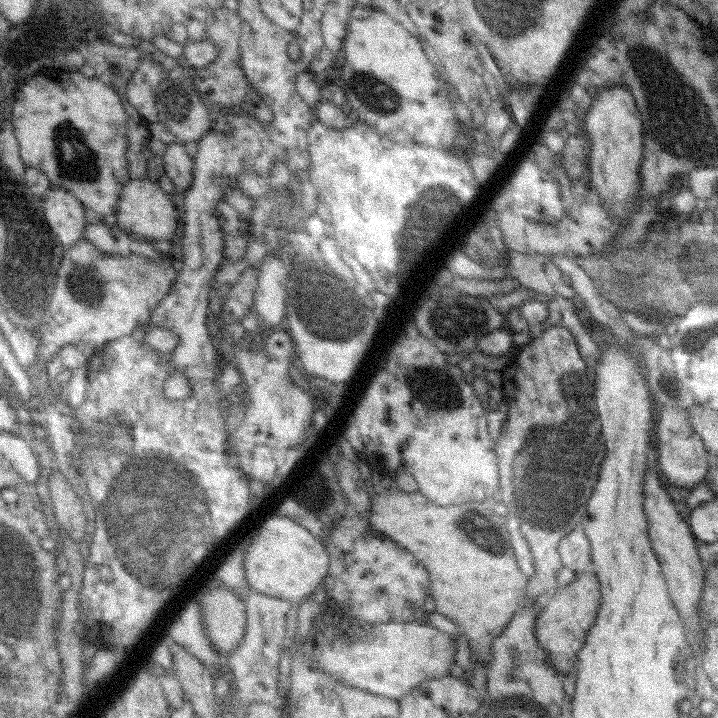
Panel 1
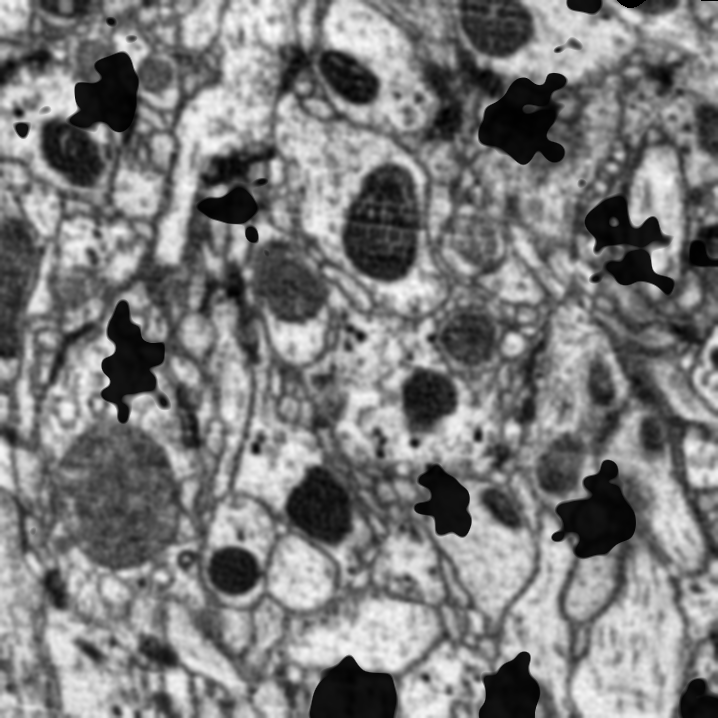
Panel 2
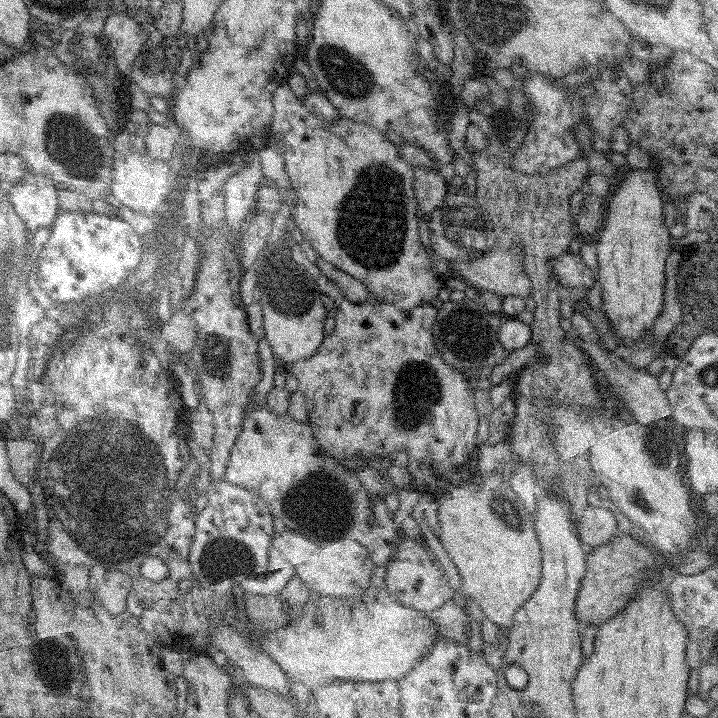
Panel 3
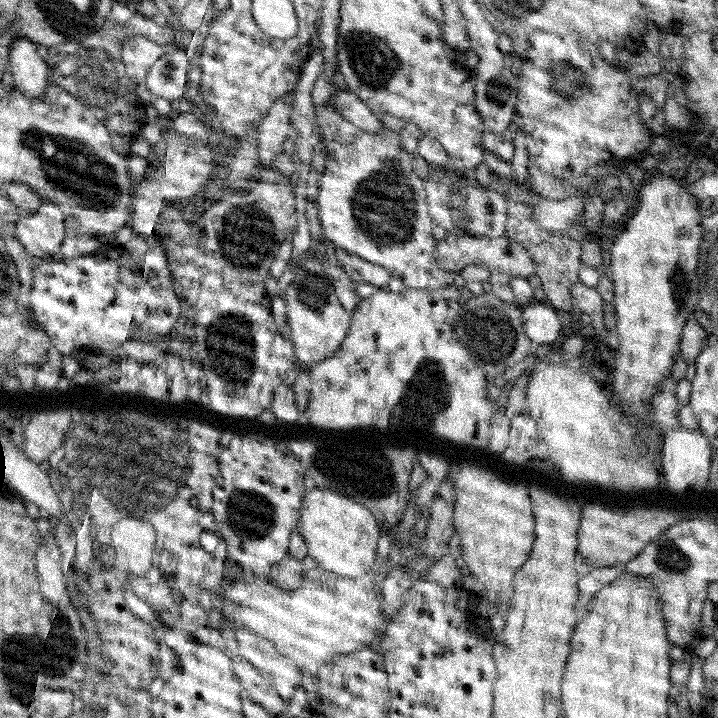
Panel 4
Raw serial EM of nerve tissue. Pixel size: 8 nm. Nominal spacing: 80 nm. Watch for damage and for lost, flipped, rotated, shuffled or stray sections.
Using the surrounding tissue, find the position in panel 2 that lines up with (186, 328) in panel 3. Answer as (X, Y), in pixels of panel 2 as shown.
(192, 336)

